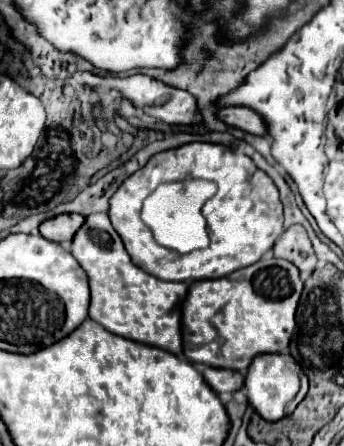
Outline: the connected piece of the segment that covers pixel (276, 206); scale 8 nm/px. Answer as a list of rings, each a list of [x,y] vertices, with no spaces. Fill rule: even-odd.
[[[200,141],[152,157],[152,161],[148,161],[144,169],[138,169],[134,175],[130,175],[112,195],[108,215],[114,229],[122,237],[124,247],[132,257],[132,263],[162,281],[202,281],[226,277],[240,267],[248,267],[260,261],[260,257],[268,249],[272,249],[272,245],[284,231],[282,203],[278,199],[278,189],[274,181],[250,161],[248,165],[240,161],[230,147]],[[186,177],[214,181],[218,185],[218,191],[214,193],[212,199],[208,199],[208,203],[202,209],[202,215],[208,221],[210,245],[202,251],[182,255],[154,241],[152,231],[140,219],[140,209],[144,199],[160,183],[182,181]]]

